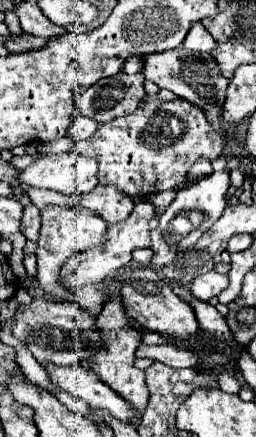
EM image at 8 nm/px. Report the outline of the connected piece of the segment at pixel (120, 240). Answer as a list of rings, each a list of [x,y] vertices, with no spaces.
[[[140,200],[132,214],[122,220],[120,224],[116,226],[108,226],[106,230],[106,242],[104,246],[96,246],[96,248],[90,248],[86,252],[80,252],[76,256],[72,256],[64,268],[62,268],[62,282],[66,286],[72,288],[72,292],[80,292],[84,288],[84,284],[88,282],[98,282],[98,280],[104,280],[108,278],[114,270],[126,266],[130,260],[132,260],[132,250],[136,248],[150,248],[150,230],[148,230],[148,220],[156,214],[156,208],[148,202],[148,200]]]

